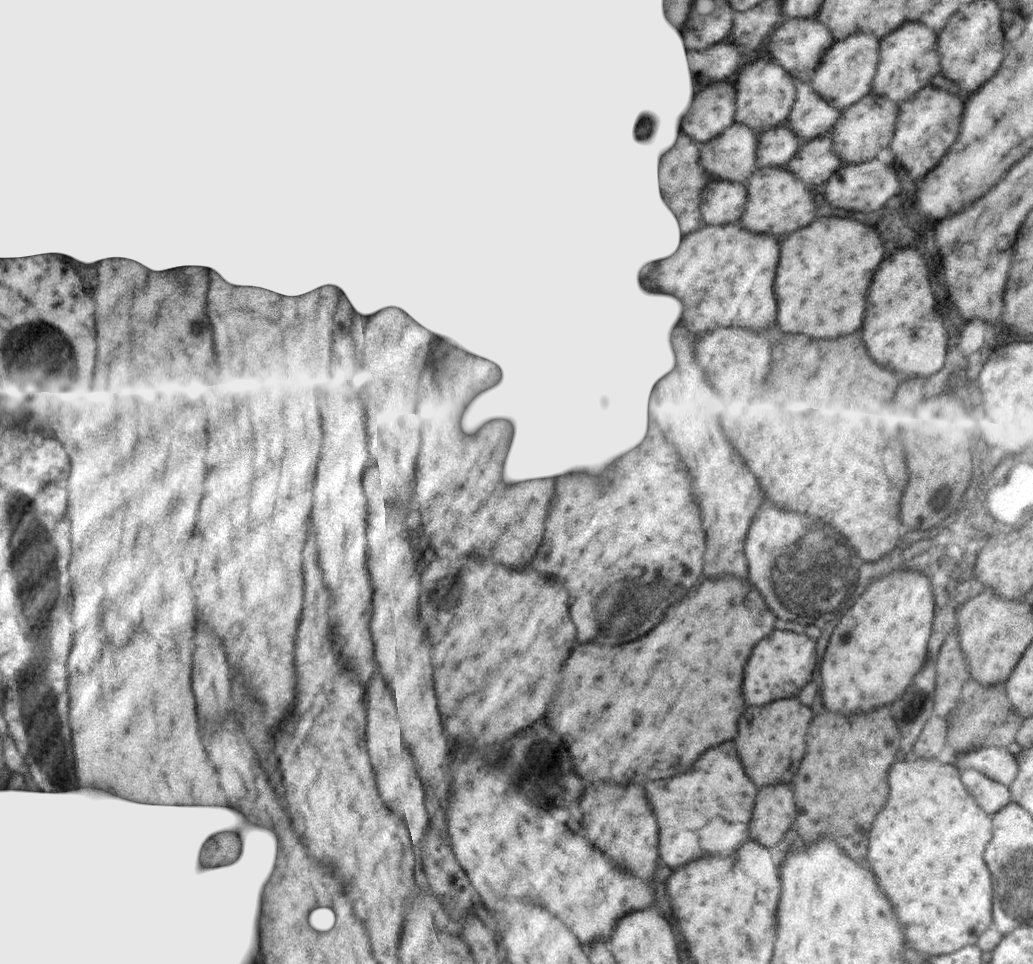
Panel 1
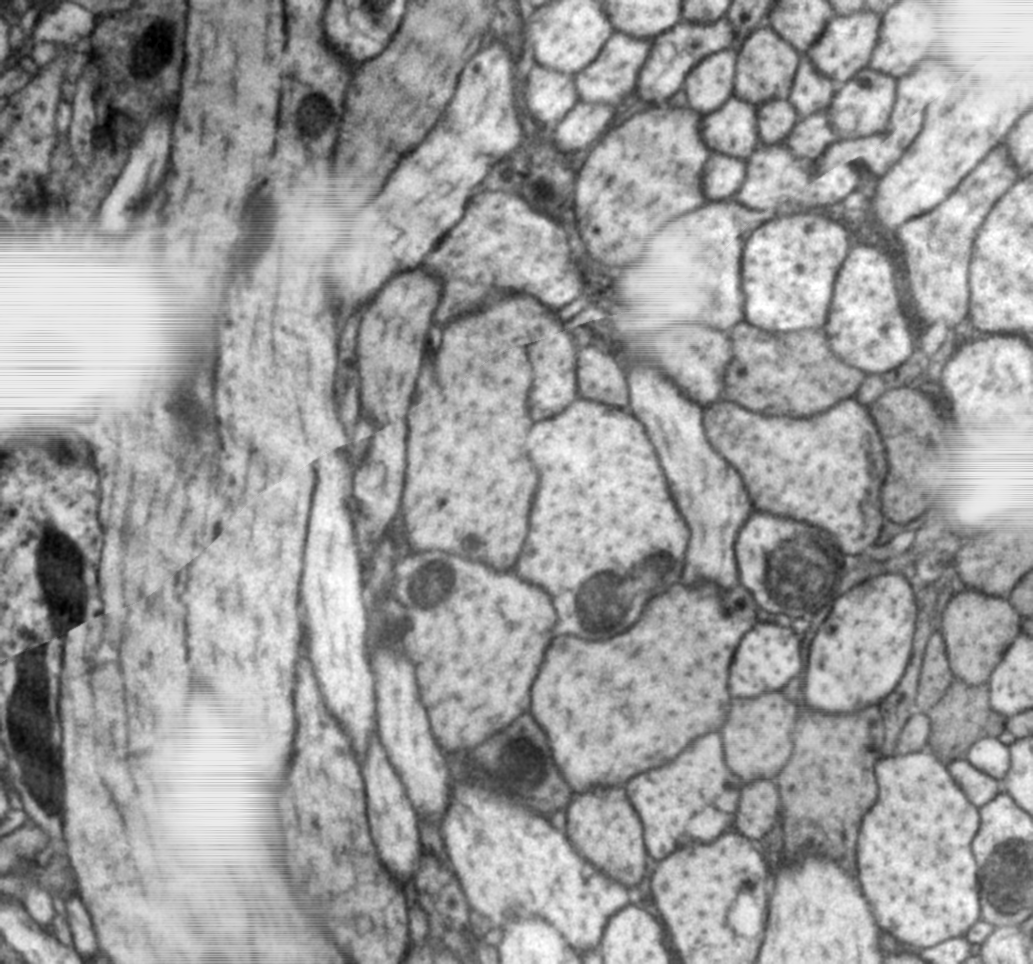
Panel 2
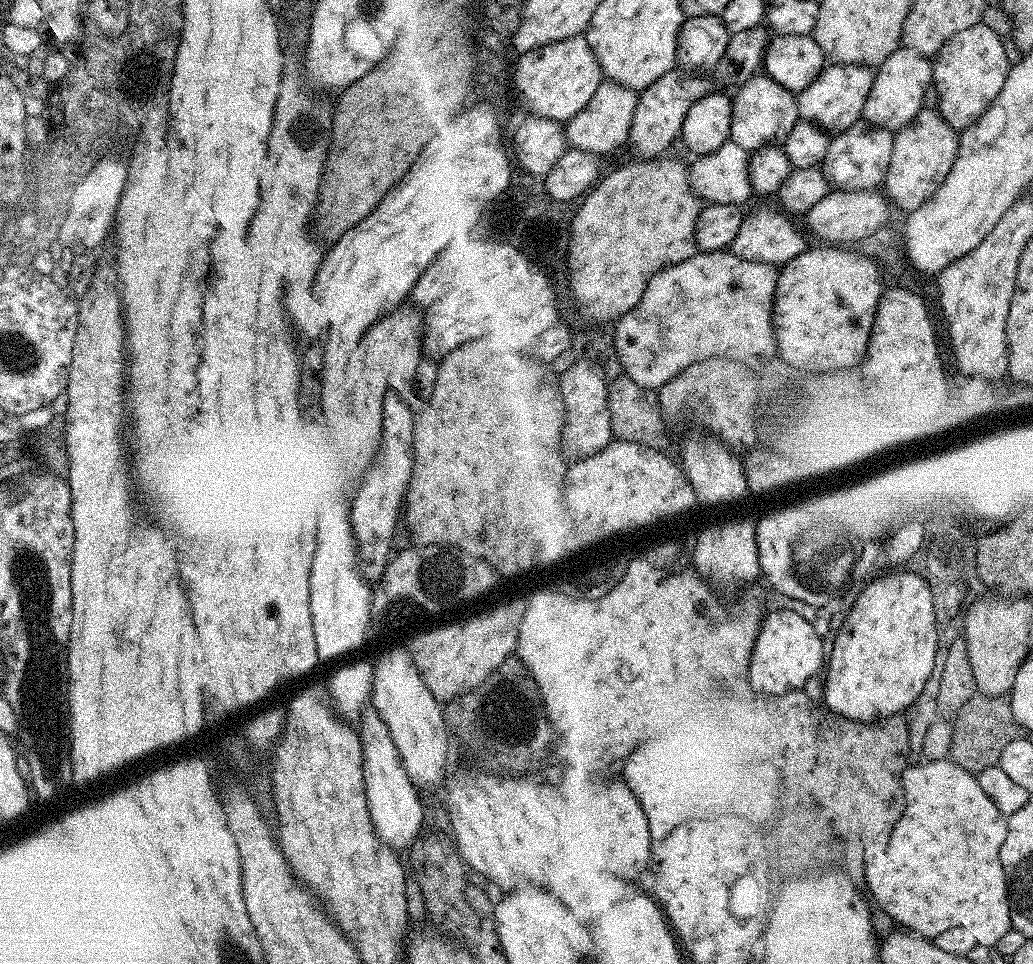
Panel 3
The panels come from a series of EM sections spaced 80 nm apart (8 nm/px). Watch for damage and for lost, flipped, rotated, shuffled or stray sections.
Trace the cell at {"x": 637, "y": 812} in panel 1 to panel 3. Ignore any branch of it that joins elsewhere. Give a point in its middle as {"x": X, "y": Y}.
{"x": 603, "y": 823}

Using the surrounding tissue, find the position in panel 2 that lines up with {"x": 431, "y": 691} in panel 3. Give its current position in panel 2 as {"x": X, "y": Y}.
{"x": 438, "y": 751}

